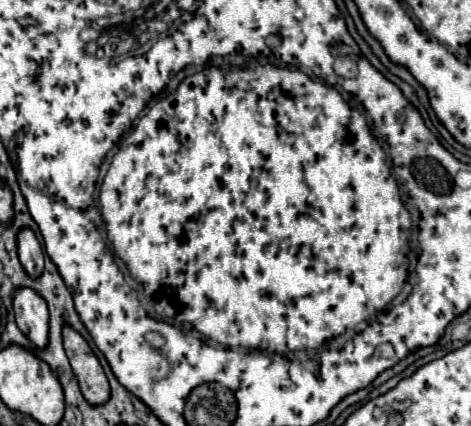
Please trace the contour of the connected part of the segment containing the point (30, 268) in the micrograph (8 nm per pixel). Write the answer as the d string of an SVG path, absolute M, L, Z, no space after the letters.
M22 229L18 235L18 255L26 273L36 279L44 273L44 255L36 235L30 229Z

